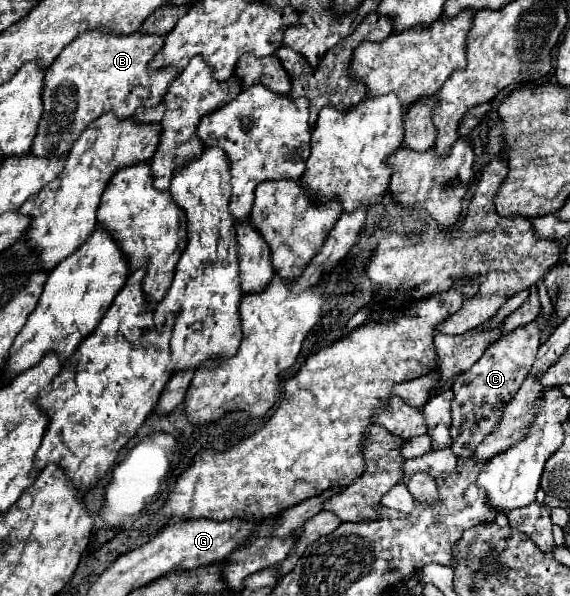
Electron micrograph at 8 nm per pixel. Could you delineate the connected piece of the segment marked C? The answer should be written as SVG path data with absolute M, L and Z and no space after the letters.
M536 322L526 326L518 326L508 334L500 336L482 358L466 372L458 374L454 380L454 400L452 400L452 452L458 458L466 458L474 454L474 448L484 440L486 432L494 432L494 424L498 424L498 416L502 416L502 408L510 404L518 386L530 374L530 368L536 360L536 352L540 348L542 332Z

